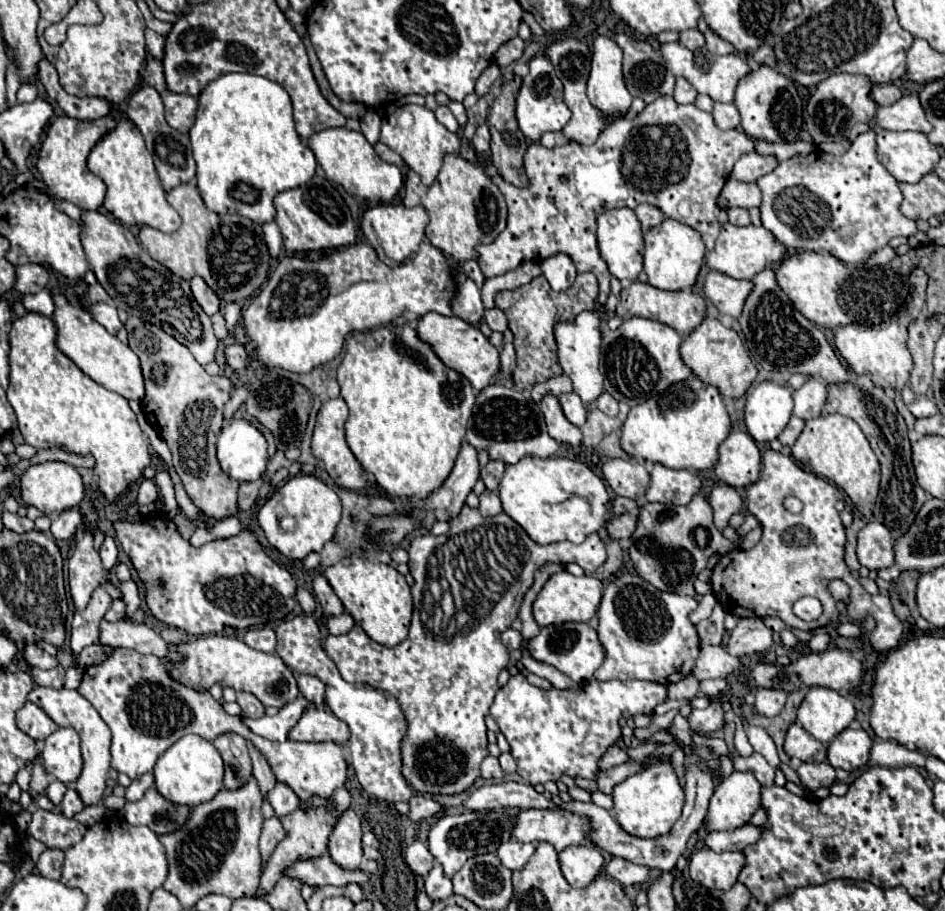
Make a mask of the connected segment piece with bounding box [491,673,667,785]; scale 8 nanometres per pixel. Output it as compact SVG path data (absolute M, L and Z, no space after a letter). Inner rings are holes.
M515 675L509 679L505 687L501 687L495 695L495 701L491 705L491 715L497 721L501 733L511 745L511 755L517 761L517 773L527 779L531 785L535 783L547 783L557 781L561 773L567 773L571 777L579 775L585 779L595 779L597 775L597 761L599 757L615 745L615 741L621 737L619 729L619 717L635 717L637 713L651 715L653 709L665 701L665 687L655 681L589 681L587 685L581 685L577 689L569 691L543 691L539 687L533 687L525 675Z

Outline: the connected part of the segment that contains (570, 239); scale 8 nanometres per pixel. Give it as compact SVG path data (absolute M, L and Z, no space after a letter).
M667 95L649 103L635 119L619 119L611 123L599 135L599 139L589 147L571 141L563 147L547 149L539 143L531 143L525 153L525 171L529 177L529 187L517 189L511 183L505 183L499 175L493 177L493 183L499 187L499 191L507 201L509 217L507 217L505 231L491 245L475 247L479 253L477 263L485 279L491 279L517 269L523 261L537 263L553 257L555 253L565 253L575 263L577 273L585 273L585 271L595 273L595 277L599 279L597 301L605 305L611 293L609 289L611 275L607 269L593 267L593 227L595 227L597 215L615 207L635 209L639 203L647 203L647 205L659 207L659 211L663 211L665 217L695 229L701 235L707 251L711 251L721 231L721 225L717 221L717 211L719 211L717 197L735 161L741 155L751 151L753 151L753 139L745 135L741 129L721 131L713 123L711 113L697 109L695 105L679 105L673 101L673 97L667 97Z

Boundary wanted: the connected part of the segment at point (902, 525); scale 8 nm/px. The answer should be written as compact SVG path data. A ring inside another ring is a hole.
M853 383L829 385L825 413L829 415L839 413L839 415L851 417L865 433L873 453L881 463L881 489L879 489L877 505L873 509L873 519L883 523L891 531L893 539L899 539L899 535L903 535L903 531L907 531L907 527L911 527L911 523L915 521L919 507L923 507L923 503L929 499L929 495L915 481L915 471L911 465L911 447L907 439L907 425L903 417L899 415L897 407L885 395L883 389L875 387L869 393L869 391L861 391Z

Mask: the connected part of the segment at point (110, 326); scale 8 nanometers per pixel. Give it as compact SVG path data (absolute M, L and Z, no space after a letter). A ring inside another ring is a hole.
M93 303L89 307L89 311L91 311L93 319L97 323L101 323L111 335L117 335L117 331L121 329L121 321L117 317L117 307L113 307L109 303Z

